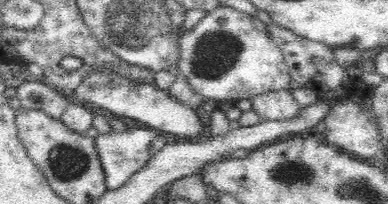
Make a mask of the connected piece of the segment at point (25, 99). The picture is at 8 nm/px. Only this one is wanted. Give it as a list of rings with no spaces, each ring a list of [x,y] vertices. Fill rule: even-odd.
[[[30,78],[18,87],[16,93],[22,108],[43,111],[54,119],[60,119],[68,104],[73,102],[67,96],[50,90],[39,78]]]

